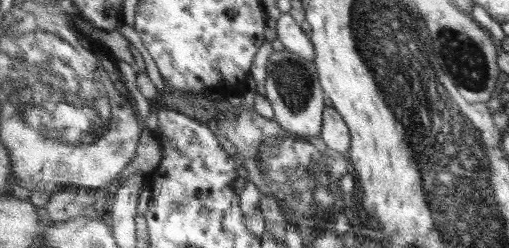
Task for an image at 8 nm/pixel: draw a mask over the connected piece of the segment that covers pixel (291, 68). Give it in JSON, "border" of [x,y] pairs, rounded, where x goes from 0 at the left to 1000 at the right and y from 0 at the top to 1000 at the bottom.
{"border":[[[568,202],[536,206],[525,254],[523,403],[538,448],[538,484],[587,548],[629,548],[635,524],[639,391],[615,246]]]}

